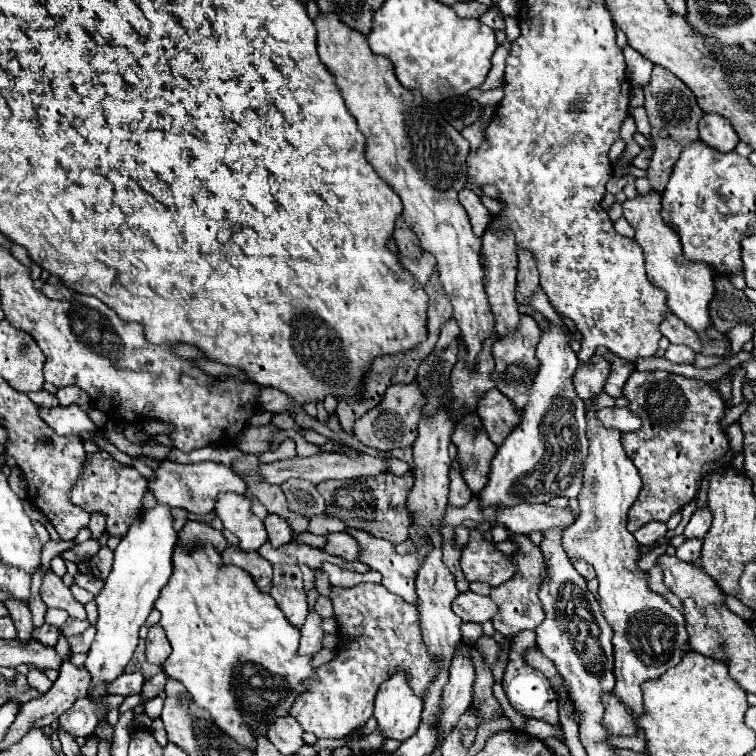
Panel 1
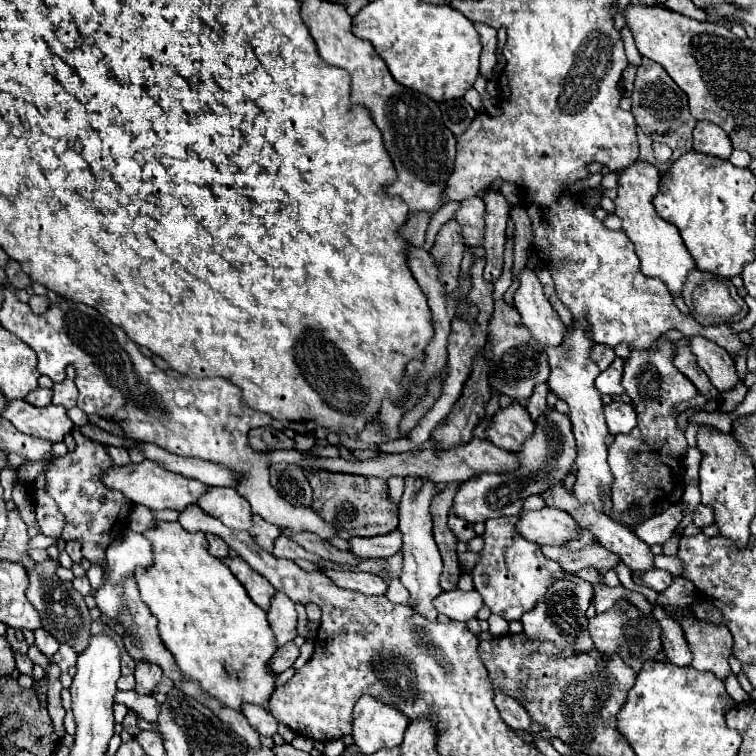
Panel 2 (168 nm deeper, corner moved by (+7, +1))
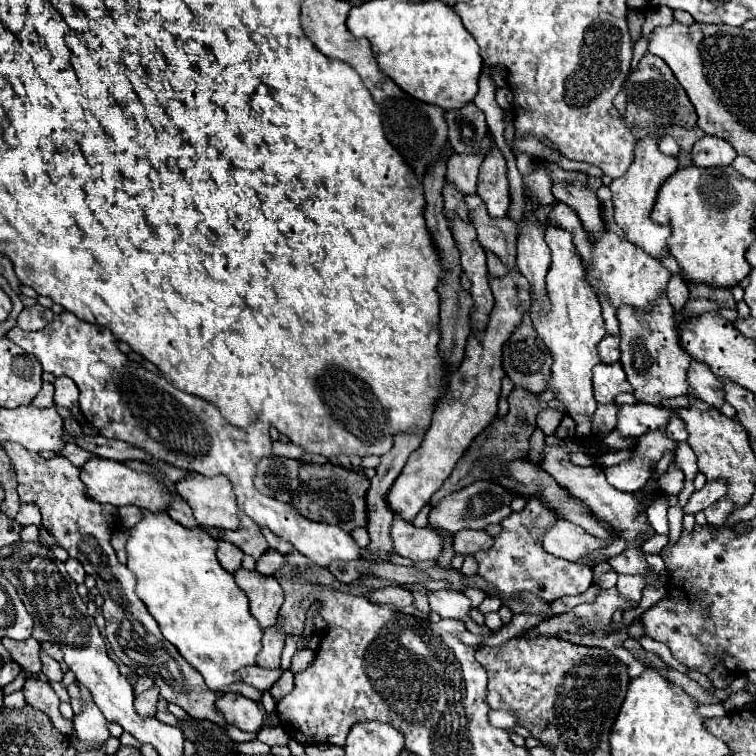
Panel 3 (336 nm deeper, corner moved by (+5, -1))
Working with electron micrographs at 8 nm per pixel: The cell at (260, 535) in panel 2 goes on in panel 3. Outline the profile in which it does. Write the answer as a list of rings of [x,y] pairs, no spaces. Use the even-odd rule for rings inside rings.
[[[240,512],[240,520],[242,520],[242,528],[240,530],[228,530],[226,534],[222,534],[222,540],[226,536],[228,542],[236,544],[242,552],[246,552],[254,560],[258,560],[268,550],[268,542],[264,538],[260,526],[254,524],[254,520],[250,520],[244,512]]]

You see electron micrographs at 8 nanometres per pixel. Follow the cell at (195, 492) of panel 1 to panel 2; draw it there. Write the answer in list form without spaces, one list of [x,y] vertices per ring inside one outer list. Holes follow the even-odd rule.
[[[144,460],[140,464],[126,464],[126,466],[110,466],[104,474],[102,474],[102,482],[106,488],[110,490],[118,490],[122,492],[130,502],[134,504],[142,504],[150,510],[176,510],[182,512],[188,504],[196,504],[198,498],[206,492],[206,486],[198,480],[192,478],[184,478],[180,474],[168,472],[164,468],[160,468],[156,462]]]

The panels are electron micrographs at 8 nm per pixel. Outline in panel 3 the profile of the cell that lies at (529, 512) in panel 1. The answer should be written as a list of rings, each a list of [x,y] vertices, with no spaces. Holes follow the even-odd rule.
[[[558,518],[542,536],[542,546],[548,554],[570,562],[580,562],[586,554],[608,544],[608,540],[598,540],[584,532],[580,526],[562,518]]]

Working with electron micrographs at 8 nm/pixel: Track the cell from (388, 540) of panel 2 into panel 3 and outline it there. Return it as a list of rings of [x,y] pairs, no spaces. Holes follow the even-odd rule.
[[[394,514],[394,524],[390,528],[390,540],[394,552],[410,560],[436,560],[442,550],[442,538],[430,526],[416,528],[408,524],[400,514]]]

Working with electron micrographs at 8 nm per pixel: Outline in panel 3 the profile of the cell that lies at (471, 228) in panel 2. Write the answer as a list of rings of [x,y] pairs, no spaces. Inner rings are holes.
[[[480,204],[476,210],[470,212],[470,220],[478,232],[480,246],[494,252],[508,268],[516,268],[518,224],[506,216],[490,218],[484,204]]]

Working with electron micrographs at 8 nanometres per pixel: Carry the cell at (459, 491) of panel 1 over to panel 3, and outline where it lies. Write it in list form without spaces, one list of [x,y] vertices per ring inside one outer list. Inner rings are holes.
[[[460,530],[454,534],[454,550],[458,554],[476,554],[478,550],[486,550],[492,544],[492,536],[484,530]]]

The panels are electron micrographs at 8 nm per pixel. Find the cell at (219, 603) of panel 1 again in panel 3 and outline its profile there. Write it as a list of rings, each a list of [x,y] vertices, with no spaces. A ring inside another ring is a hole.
[[[144,512],[144,518],[130,530],[126,552],[128,568],[138,580],[138,596],[146,602],[148,612],[162,630],[162,636],[174,644],[182,658],[204,676],[206,686],[222,694],[230,684],[242,682],[236,672],[246,666],[256,666],[256,656],[262,648],[262,628],[248,612],[246,594],[234,584],[232,574],[226,572],[216,560],[216,540],[208,532],[182,528],[166,512]]]

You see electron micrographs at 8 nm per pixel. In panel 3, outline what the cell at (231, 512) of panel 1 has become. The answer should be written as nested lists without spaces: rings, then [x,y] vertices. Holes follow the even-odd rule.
[[[188,476],[176,484],[182,498],[190,504],[194,518],[202,526],[214,526],[222,530],[238,530],[238,506],[232,484],[224,476]]]

